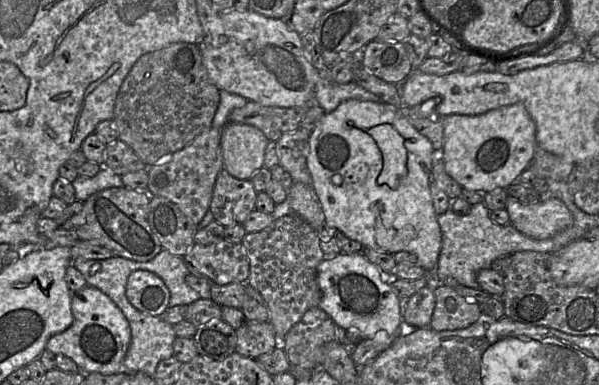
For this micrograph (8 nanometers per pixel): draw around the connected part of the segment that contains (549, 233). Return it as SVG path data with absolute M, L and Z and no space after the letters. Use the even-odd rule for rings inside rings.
M549 193L539 194L541 199L538 203L524 205L515 198L507 196L504 209L507 211L510 224L518 231L537 240L548 239L573 224L573 217L566 205L558 198Z

